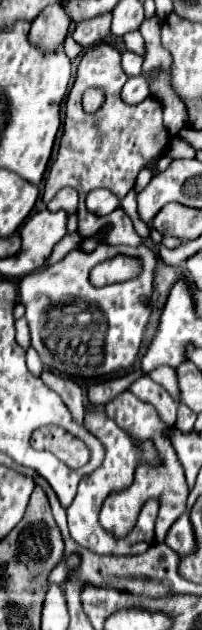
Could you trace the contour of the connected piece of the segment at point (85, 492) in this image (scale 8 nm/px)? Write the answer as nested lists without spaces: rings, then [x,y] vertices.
[[[86,408],[86,414],[84,414],[84,426],[96,434],[104,448],[106,448],[106,464],[100,466],[98,470],[94,470],[92,474],[88,474],[88,478],[82,478],[80,480],[80,486],[78,486],[78,494],[74,498],[74,502],[66,508],[66,514],[68,514],[68,528],[70,528],[70,536],[84,548],[96,552],[96,554],[108,554],[108,556],[138,556],[138,554],[144,554],[152,544],[154,544],[154,522],[156,522],[156,516],[158,516],[158,502],[156,500],[150,500],[148,504],[144,504],[140,516],[138,516],[138,522],[134,526],[134,530],[126,536],[126,538],[120,538],[116,540],[110,532],[106,532],[100,522],[98,522],[98,512],[102,508],[102,502],[104,498],[114,492],[114,490],[122,490],[127,488],[133,482],[135,469],[140,460],[148,460],[152,464],[156,464],[156,450],[152,446],[152,442],[144,442],[140,447],[132,446],[132,440],[130,436],[116,426],[114,420],[110,420],[102,410],[96,410],[96,408]]]

